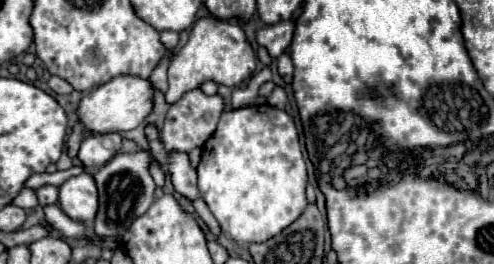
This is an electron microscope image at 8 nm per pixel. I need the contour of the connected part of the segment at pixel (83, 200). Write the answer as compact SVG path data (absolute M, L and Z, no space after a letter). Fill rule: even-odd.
M80 174L68 178L60 186L58 204L72 220L90 224L94 220L94 212L98 210L98 190L94 188L92 176Z

